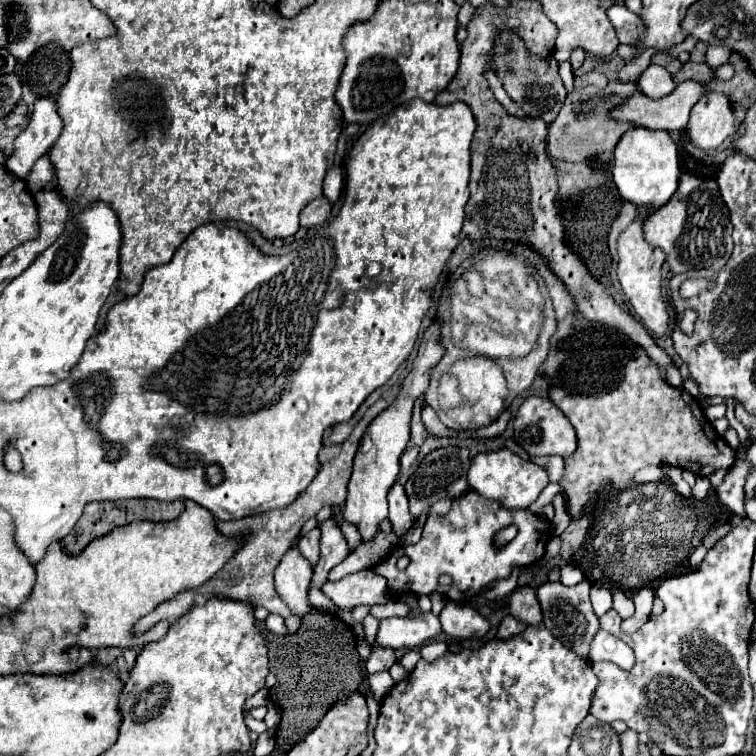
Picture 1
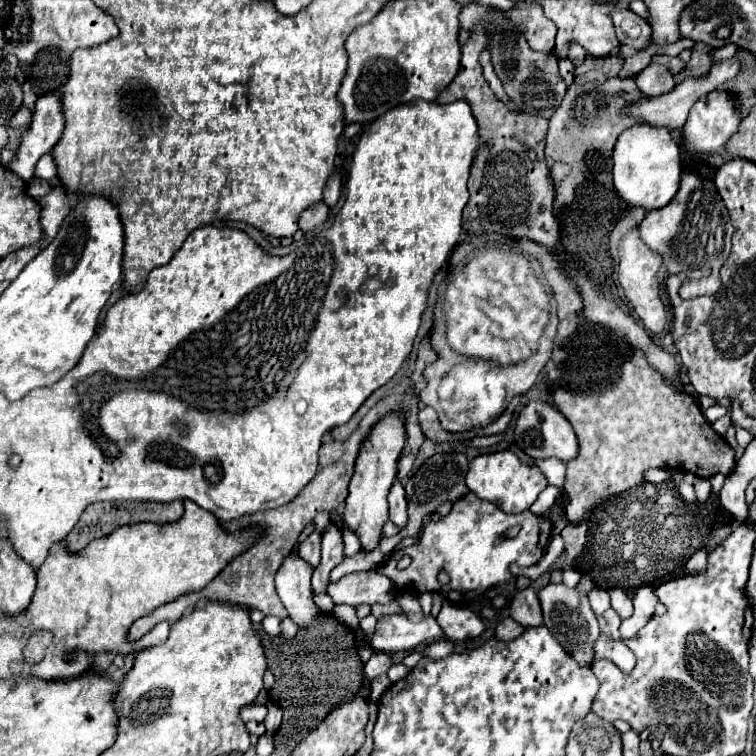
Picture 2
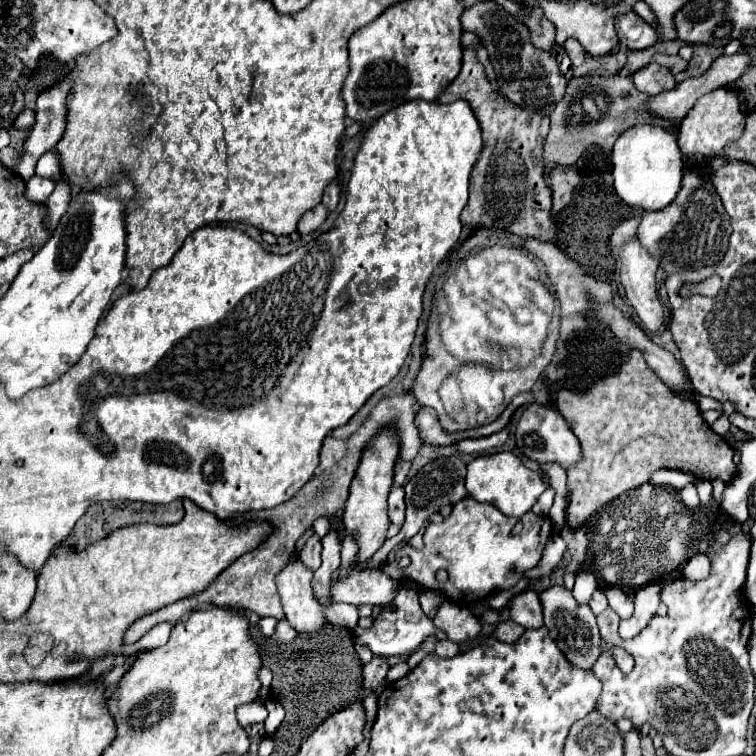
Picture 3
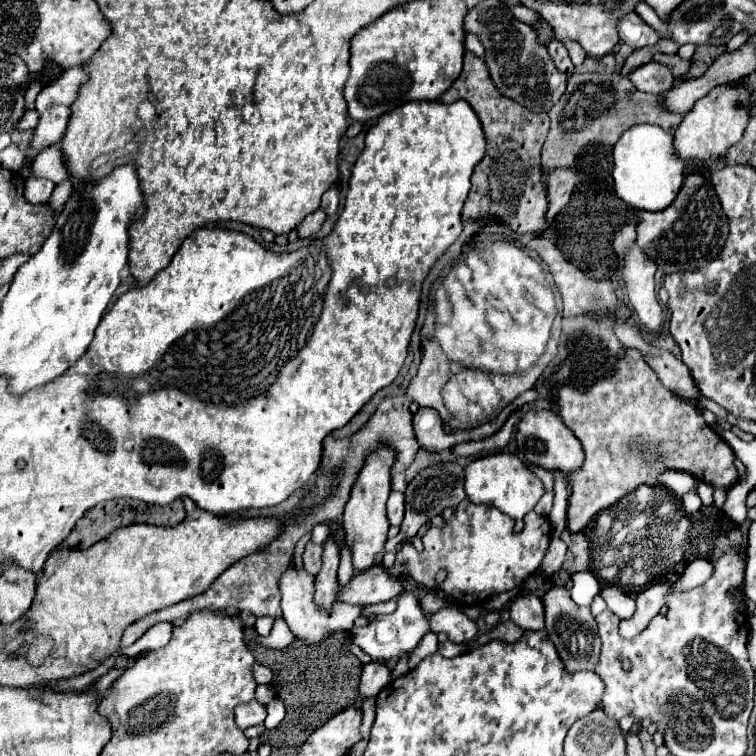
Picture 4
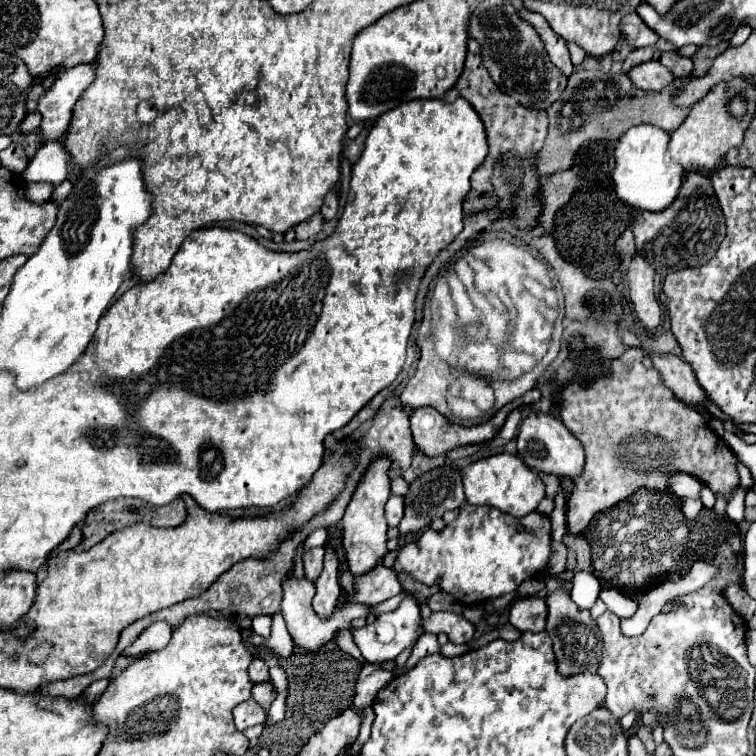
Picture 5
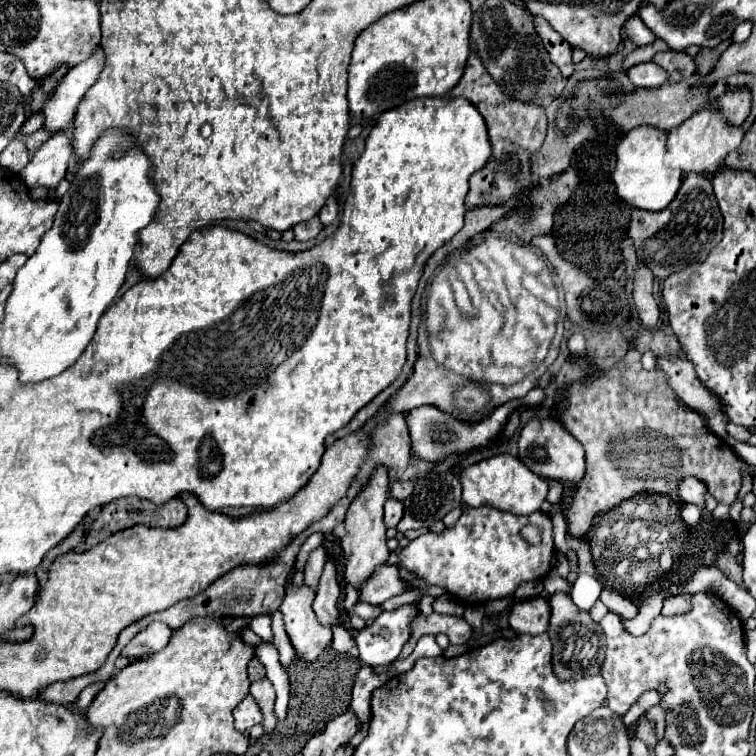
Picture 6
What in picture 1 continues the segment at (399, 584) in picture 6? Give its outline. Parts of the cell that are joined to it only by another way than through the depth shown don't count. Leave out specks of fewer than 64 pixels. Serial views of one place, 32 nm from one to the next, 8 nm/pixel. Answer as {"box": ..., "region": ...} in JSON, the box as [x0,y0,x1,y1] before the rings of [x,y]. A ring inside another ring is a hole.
{"box":[324,570,390,608],"region":[[[372,570],[348,574],[338,582],[326,582],[324,594],[332,598],[336,606],[346,606],[346,608],[356,608],[362,604],[366,606],[386,604],[390,600],[388,580],[384,580],[384,576]]]}

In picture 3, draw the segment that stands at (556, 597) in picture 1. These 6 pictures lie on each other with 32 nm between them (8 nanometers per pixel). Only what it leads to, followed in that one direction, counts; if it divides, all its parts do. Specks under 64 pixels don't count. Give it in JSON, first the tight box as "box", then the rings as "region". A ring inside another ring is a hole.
{"box":[540,586,600,670],"region":[[[552,586],[540,594],[542,608],[544,608],[544,626],[548,628],[550,636],[556,640],[560,652],[564,652],[564,658],[574,666],[574,668],[584,668],[590,670],[594,662],[600,656],[600,634],[596,626],[596,618],[590,610],[590,606],[580,606],[574,598],[572,592],[566,590],[564,586]]]}

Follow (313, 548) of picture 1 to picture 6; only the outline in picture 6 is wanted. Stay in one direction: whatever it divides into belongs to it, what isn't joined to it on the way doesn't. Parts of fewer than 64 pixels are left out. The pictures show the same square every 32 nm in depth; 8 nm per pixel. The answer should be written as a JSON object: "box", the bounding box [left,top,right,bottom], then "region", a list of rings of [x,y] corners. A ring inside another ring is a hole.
{"box":[304,548,328,590],"region":[[[316,548],[312,554],[310,554],[310,558],[308,558],[308,564],[306,564],[306,574],[304,574],[304,582],[312,588],[312,590],[316,590],[316,584],[320,582],[320,576],[322,576],[322,572],[324,572],[324,564],[328,562],[328,554],[326,554],[326,550],[324,548]]]}

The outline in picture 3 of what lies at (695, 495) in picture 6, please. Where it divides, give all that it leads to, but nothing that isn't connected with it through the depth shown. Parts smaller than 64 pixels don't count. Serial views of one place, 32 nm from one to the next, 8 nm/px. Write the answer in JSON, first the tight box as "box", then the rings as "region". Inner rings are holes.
{"box":[652,470,694,490],"region":[[[658,470],[652,476],[652,482],[662,482],[662,484],[670,484],[674,490],[684,490],[686,486],[694,484],[694,478],[690,474],[678,472],[678,470]]]}

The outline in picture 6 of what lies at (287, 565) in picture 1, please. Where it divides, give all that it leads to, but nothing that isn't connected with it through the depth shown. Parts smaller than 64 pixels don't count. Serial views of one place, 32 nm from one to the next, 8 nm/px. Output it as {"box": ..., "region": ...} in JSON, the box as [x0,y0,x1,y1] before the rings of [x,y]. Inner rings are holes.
{"box":[280,582,384,664],"region":[[[290,582],[286,584],[286,596],[280,606],[280,612],[284,614],[284,628],[298,660],[308,664],[316,660],[332,640],[332,628],[322,626],[316,620],[312,600],[314,592],[306,584],[294,586]],[[358,602],[356,606],[354,606],[354,614],[358,614],[360,618],[364,618],[366,622],[368,620],[374,620],[376,616],[380,616],[384,610],[380,608],[380,606],[370,606],[370,604],[364,604],[364,602]]]}

